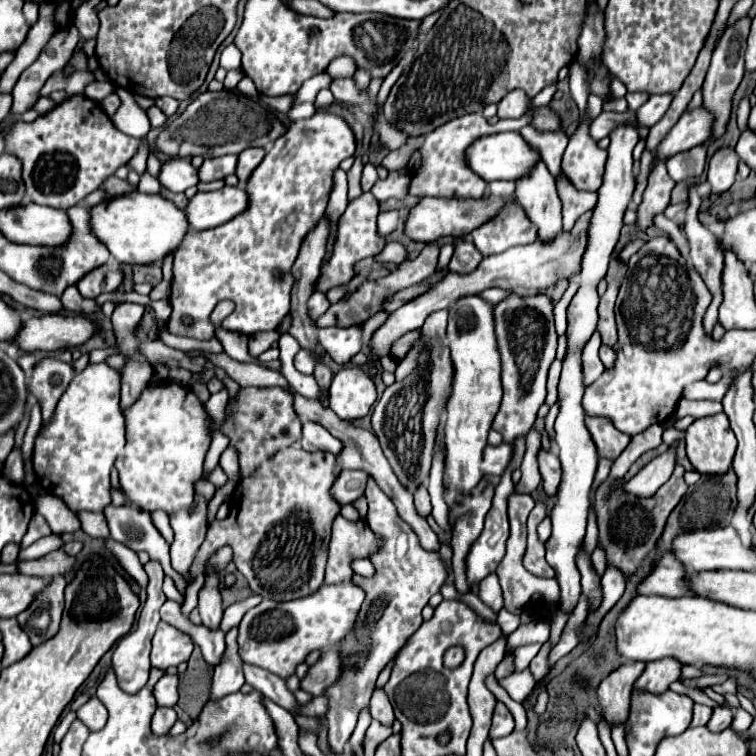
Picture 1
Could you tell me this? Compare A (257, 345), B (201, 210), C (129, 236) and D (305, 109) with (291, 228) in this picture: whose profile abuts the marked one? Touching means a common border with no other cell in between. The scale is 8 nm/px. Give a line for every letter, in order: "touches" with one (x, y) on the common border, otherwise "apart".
A: touches (262, 331)
B: touches (231, 218)
C: touches (181, 243)
D: touches (304, 118)

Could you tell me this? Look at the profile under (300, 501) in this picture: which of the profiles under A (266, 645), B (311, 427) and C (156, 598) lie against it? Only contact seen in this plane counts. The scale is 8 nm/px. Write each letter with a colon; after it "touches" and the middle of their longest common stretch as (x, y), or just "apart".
A: touches (293, 598)
B: touches (316, 450)
C: apart

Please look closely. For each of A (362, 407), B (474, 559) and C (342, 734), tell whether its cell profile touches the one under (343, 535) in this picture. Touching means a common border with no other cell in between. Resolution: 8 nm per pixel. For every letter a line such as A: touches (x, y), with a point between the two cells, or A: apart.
A: apart
B: apart
C: touches (377, 535)

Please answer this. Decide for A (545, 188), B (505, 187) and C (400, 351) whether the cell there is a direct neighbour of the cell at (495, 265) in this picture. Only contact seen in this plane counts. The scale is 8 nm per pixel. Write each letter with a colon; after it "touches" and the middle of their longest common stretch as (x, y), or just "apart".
A: touches (549, 241)
B: apart
C: touches (400, 336)

